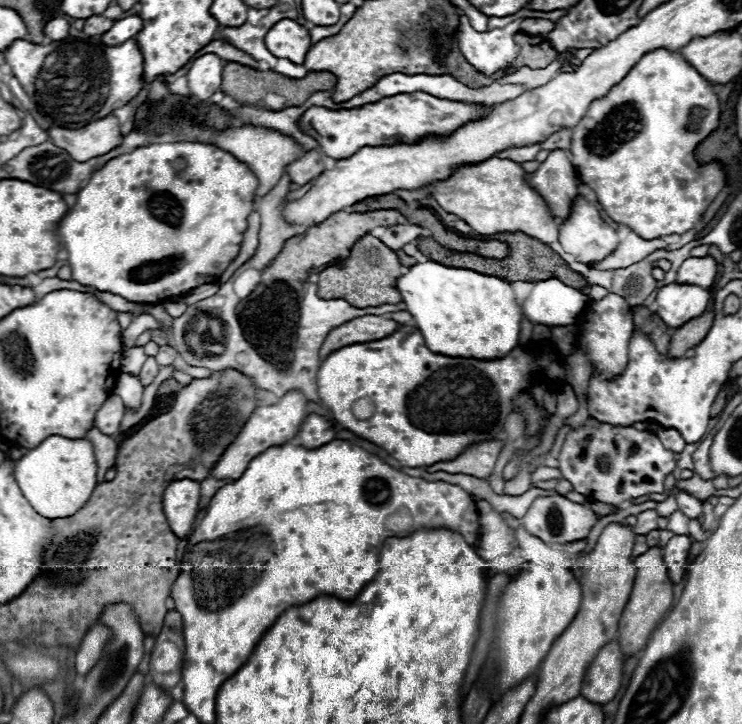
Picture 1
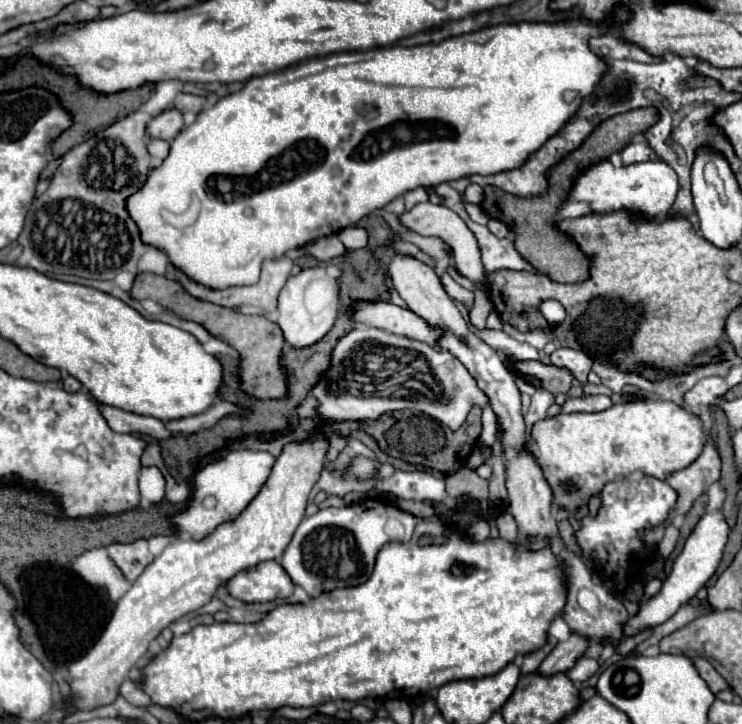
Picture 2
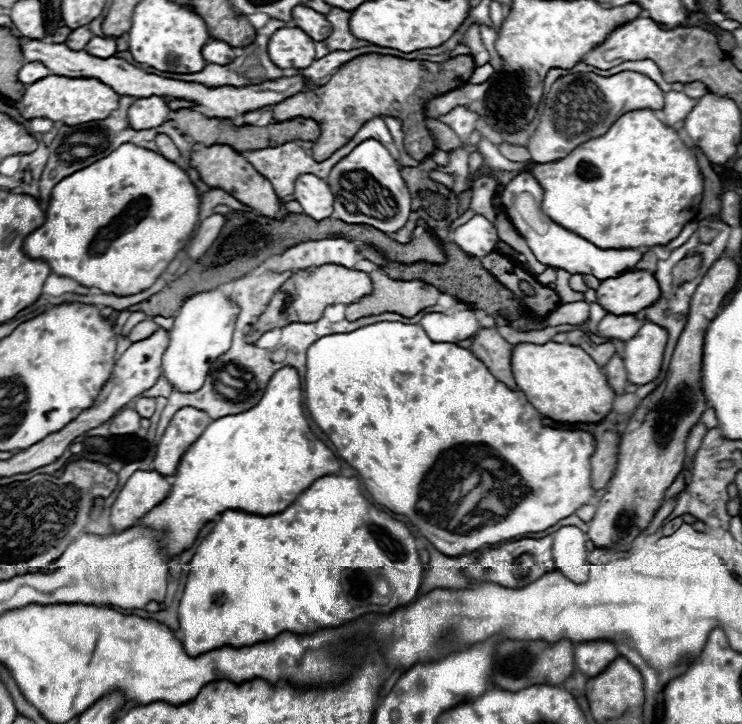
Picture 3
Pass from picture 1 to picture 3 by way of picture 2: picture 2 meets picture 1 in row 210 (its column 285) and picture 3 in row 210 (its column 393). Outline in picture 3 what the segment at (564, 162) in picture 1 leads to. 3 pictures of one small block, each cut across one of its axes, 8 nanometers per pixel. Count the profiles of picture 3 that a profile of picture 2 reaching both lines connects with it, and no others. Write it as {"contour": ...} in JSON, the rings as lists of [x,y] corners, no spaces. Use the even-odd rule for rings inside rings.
{"contour":[[[520,172],[516,174],[502,190],[502,206],[506,210],[506,216],[510,218],[510,222],[514,224],[514,228],[518,230],[518,234],[526,240],[526,244],[530,246],[530,250],[534,252],[536,260],[552,266],[552,268],[562,268],[570,274],[592,274],[598,280],[606,280],[606,278],[614,278],[626,270],[632,270],[636,266],[636,262],[640,260],[640,252],[634,248],[608,248],[602,250],[598,246],[594,246],[592,242],[584,240],[582,236],[558,226],[554,220],[550,220],[542,210],[540,210],[540,202],[542,202],[542,186],[540,182],[528,172]]]}

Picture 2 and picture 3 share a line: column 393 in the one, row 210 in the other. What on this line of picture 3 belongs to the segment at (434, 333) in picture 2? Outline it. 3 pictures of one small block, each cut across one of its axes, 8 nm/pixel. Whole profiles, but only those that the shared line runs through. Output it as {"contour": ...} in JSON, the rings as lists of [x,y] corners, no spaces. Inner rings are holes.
{"contour":[[[314,174],[298,176],[294,184],[294,200],[300,202],[302,210],[310,214],[310,218],[328,218],[332,214],[334,194],[328,182]]]}

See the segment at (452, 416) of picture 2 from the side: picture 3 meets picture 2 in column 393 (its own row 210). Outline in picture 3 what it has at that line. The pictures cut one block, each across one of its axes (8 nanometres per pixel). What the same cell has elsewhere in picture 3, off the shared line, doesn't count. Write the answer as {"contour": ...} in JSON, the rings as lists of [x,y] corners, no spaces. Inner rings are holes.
{"contour":[[[364,140],[362,144],[358,144],[346,158],[342,158],[328,174],[326,178],[334,198],[334,218],[342,218],[342,222],[366,222],[368,226],[378,226],[378,230],[386,230],[386,234],[398,232],[410,216],[410,192],[406,182],[400,176],[400,166],[398,162],[392,158],[392,154],[388,152],[388,148],[384,148],[378,140]]]}

